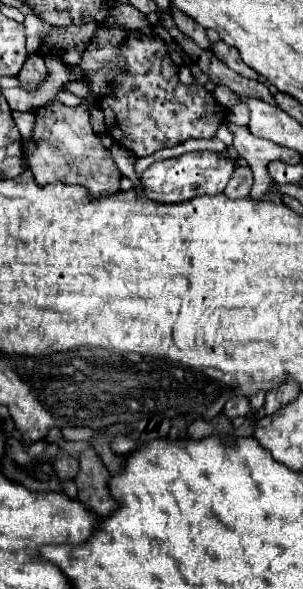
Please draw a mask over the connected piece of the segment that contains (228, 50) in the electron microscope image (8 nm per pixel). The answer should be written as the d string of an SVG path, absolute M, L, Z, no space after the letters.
M223 40L213 42L213 44L211 44L211 50L213 50L213 54L215 54L221 62L225 62L225 64L227 64L231 70L235 70L237 74L247 76L247 78L257 78L257 76L259 76L253 68L249 68L247 64L243 64L243 60L239 58L239 52L235 52L235 48L227 46Z

